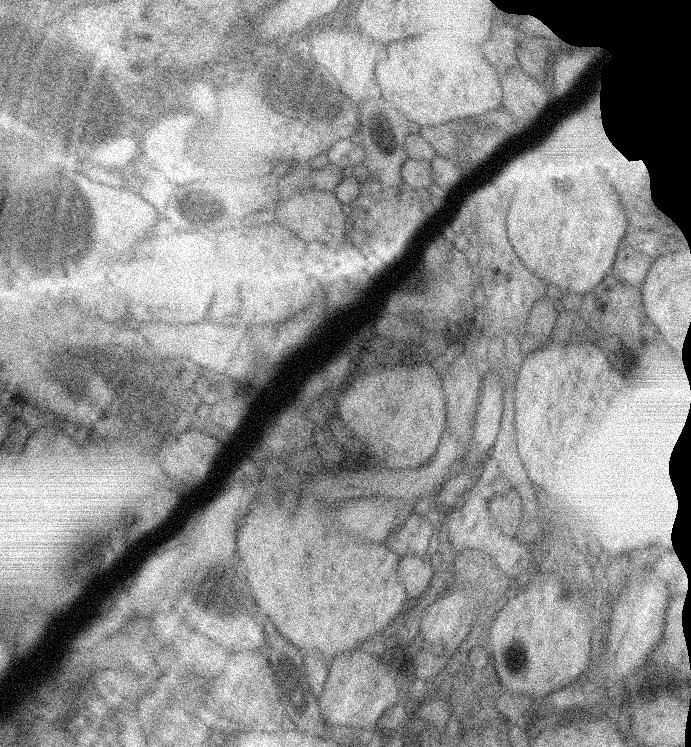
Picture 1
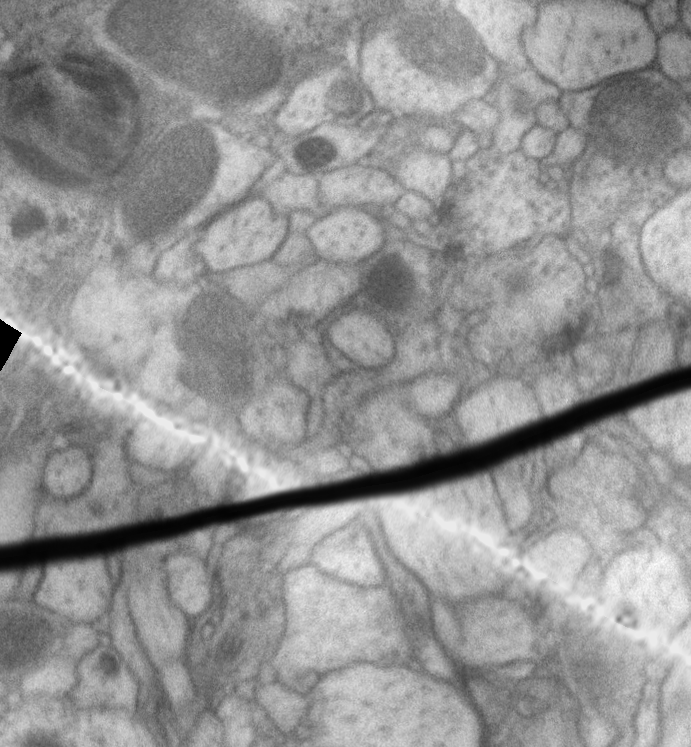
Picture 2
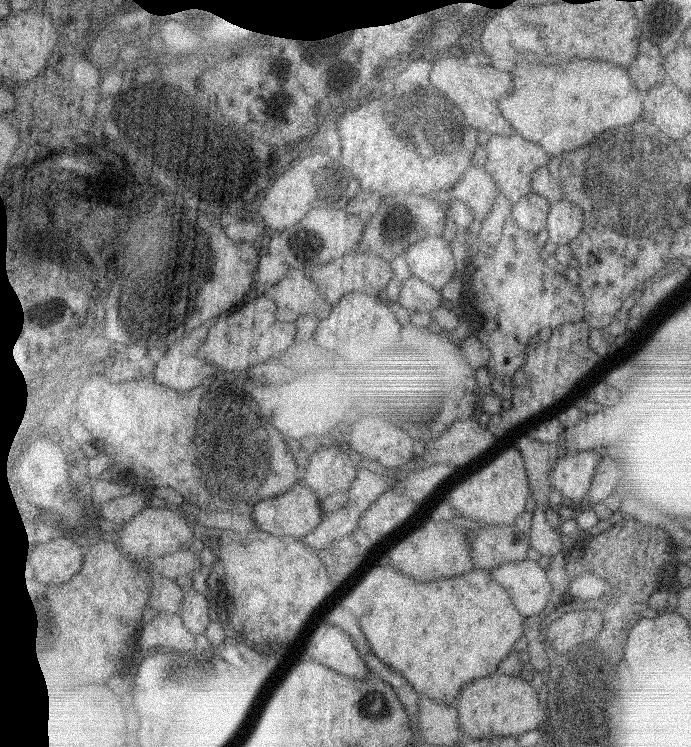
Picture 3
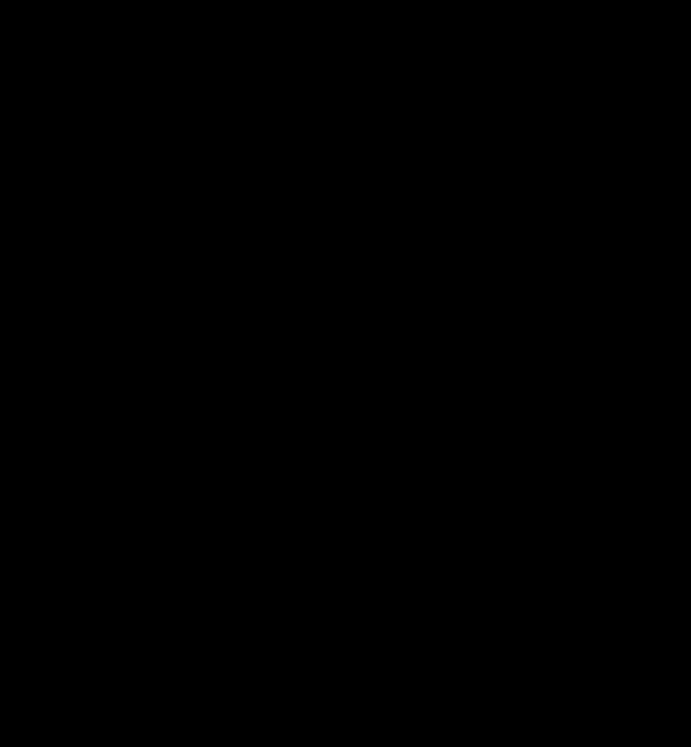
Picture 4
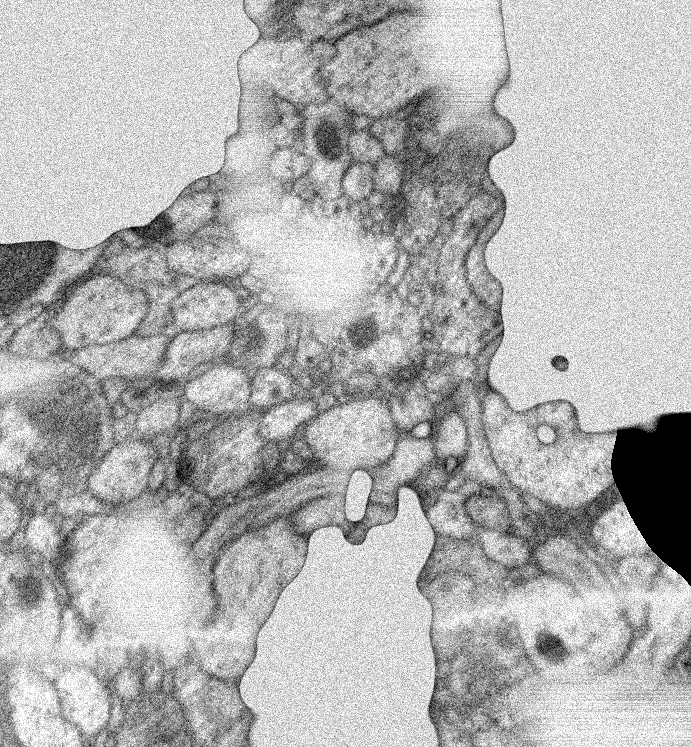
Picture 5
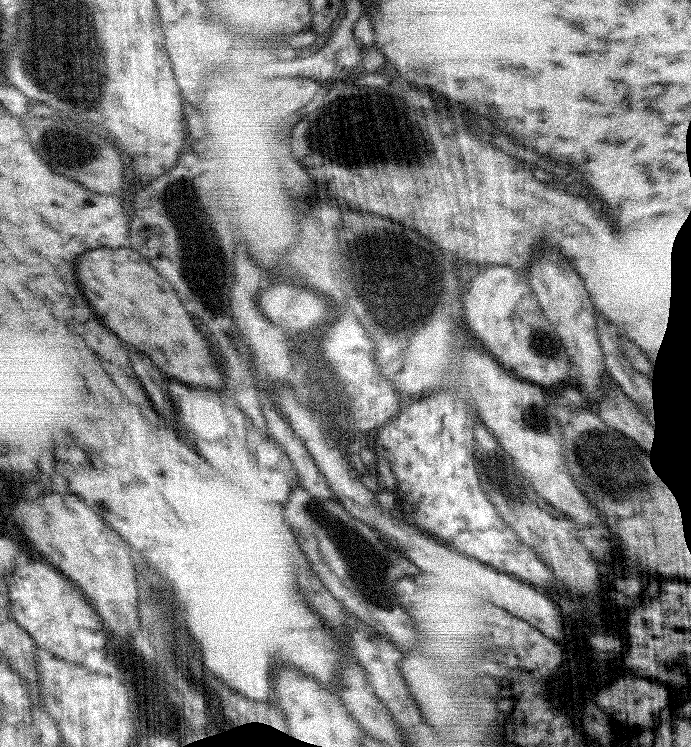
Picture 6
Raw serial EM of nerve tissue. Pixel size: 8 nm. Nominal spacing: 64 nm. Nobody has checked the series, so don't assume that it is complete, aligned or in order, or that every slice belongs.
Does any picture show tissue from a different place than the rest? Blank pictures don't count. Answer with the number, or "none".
6

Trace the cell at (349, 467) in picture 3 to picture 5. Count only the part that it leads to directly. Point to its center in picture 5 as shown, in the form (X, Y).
(160, 417)

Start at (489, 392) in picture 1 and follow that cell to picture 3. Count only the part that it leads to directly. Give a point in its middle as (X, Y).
(571, 476)

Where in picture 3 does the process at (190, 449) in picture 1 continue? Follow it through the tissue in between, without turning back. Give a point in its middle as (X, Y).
(295, 514)

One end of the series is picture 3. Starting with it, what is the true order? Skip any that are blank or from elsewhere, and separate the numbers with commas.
3, 2, 5, 1

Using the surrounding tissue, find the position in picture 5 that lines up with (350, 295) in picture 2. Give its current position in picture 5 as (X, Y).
(213, 358)

